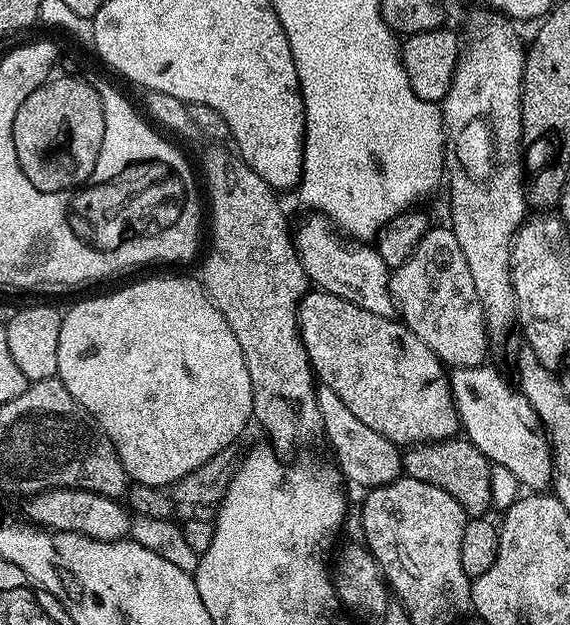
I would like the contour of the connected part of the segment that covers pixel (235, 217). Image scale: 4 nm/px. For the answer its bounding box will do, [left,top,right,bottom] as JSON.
[201,146,323,458]

